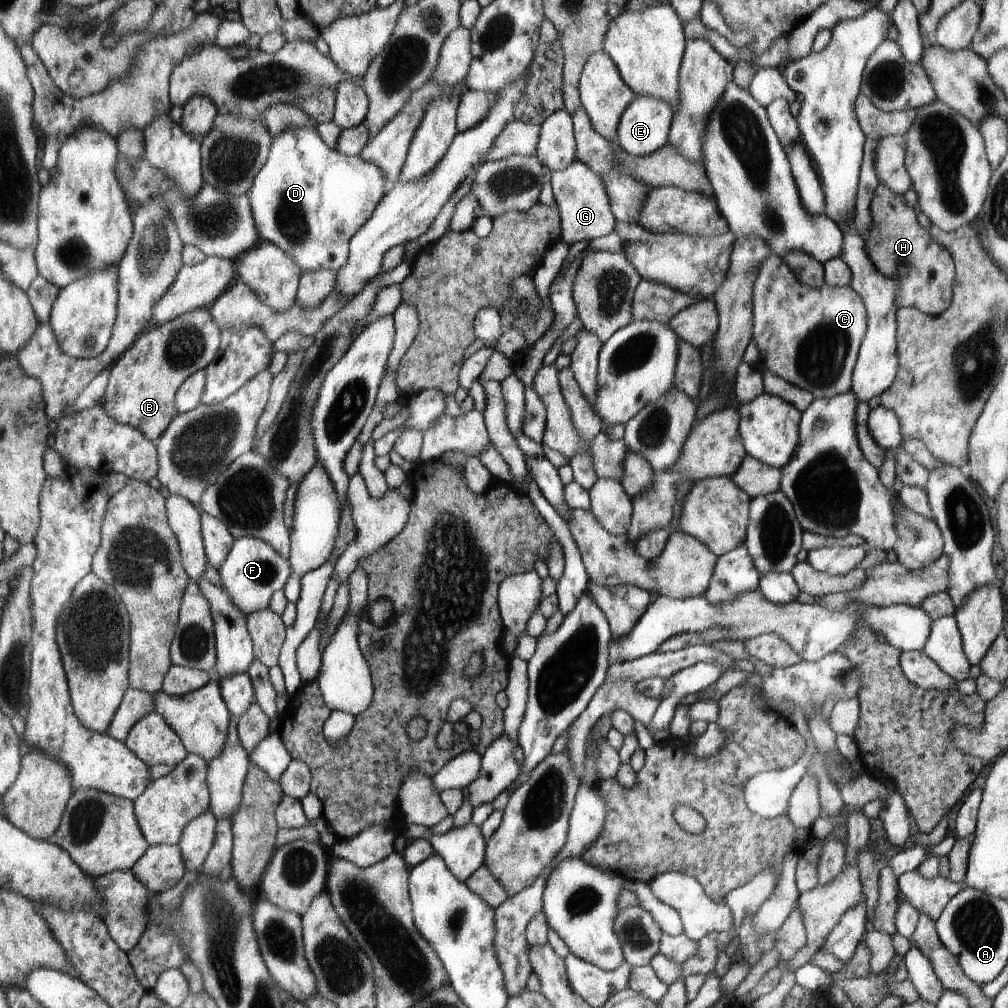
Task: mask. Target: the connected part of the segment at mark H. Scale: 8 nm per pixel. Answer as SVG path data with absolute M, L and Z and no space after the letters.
M881 183L874 192L870 204L871 230L865 238L865 250L875 270L885 278L891 279L897 287L895 306L918 308L926 315L943 314L953 301L955 265L951 253L931 238L929 230L917 222L916 207L910 207L904 195L896 194Z

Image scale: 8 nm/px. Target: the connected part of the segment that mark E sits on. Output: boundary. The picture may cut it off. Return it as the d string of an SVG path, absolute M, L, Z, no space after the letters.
M638 95L626 108L619 121L619 126L616 130L618 132L617 142L619 146L631 156L650 156L650 154L660 150L667 144L667 135L670 131L674 114L675 112L668 102L655 97Z

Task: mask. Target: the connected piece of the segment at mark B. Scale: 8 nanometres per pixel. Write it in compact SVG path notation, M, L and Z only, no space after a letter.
M209 307L148 328L114 362L106 392L100 399L101 406L115 422L137 427L149 440L156 442L177 416L174 398L178 388L186 378L214 361L220 342L221 330Z

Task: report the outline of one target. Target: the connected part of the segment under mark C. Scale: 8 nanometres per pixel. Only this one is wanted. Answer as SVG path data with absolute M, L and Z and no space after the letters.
M776 254L769 255L759 267L757 278L752 286L752 315L753 326L751 332L753 333L753 340L756 342L758 353L760 354L759 362L754 366L760 373L769 373L783 379L790 385L810 392L814 399L824 399L846 393L850 390L853 382L853 369L855 368L857 357L863 342L864 336L867 332L867 315L862 300L858 294L854 293L851 287L832 287L824 284L821 288L812 289L804 286L798 281L798 278L793 274L793 271L786 265L782 257Z

